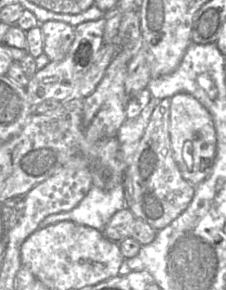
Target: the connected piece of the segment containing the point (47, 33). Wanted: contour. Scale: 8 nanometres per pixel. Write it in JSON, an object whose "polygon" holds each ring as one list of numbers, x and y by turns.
{"polygon":[[46,21,39,24,43,34,43,53,50,61,60,61,68,53,75,38,75,28,61,21]]}

